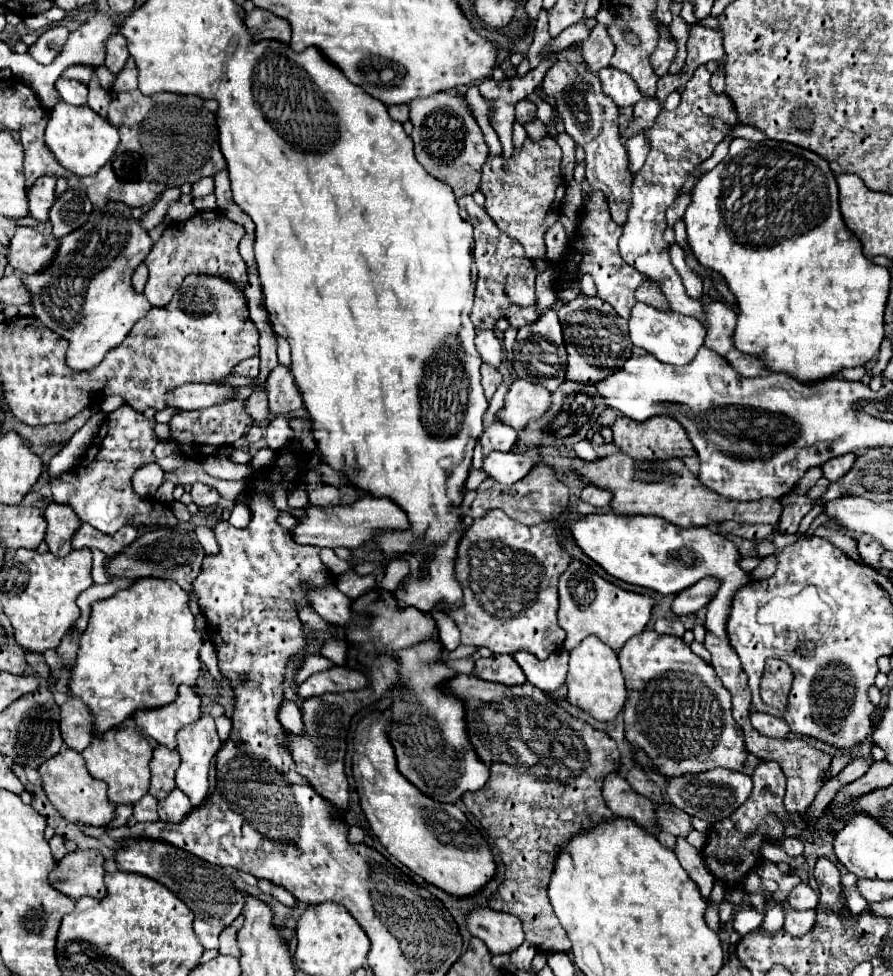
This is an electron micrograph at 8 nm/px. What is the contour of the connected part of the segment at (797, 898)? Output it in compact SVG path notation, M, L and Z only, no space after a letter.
M798 884L790 890L786 904L792 910L808 910L808 908L816 908L818 906L818 896L816 892L808 886L808 884Z

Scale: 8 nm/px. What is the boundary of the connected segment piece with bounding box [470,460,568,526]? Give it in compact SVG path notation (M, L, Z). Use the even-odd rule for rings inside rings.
M544 460L534 464L534 468L528 472L526 478L522 478L520 482L512 484L512 486L504 486L498 482L488 482L488 478L478 486L476 490L476 500L472 502L472 518L480 518L486 510L492 508L500 508L502 512L506 512L512 520L518 520L526 526L536 526L544 520L550 520L558 514L562 514L568 506L568 486L562 484L556 478L556 472L550 464L546 464Z

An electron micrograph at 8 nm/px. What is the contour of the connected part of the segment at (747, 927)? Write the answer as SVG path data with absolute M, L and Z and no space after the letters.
M744 906L744 908L740 908L740 910L734 914L732 924L734 924L734 930L736 930L740 936L746 936L746 934L750 934L752 930L756 930L756 928L762 924L762 920L764 920L764 912L756 912L754 908Z

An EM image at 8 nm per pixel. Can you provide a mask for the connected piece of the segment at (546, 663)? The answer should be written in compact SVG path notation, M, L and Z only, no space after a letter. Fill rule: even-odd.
M564 649L554 652L546 660L538 660L536 656L530 656L530 652L516 652L514 660L524 670L528 682L540 688L542 692L548 694L556 692L565 684L569 656Z

